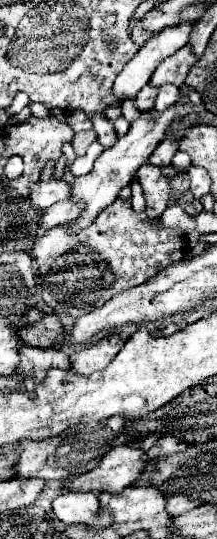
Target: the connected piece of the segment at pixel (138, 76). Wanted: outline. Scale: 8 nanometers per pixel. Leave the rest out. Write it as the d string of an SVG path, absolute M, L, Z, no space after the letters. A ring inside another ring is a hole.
M179 23L173 27L165 27L155 37L151 37L117 75L113 85L113 93L117 95L117 99L121 101L133 99L147 85L157 65L165 57L173 55L177 49L187 45L189 33L191 33L191 23Z

